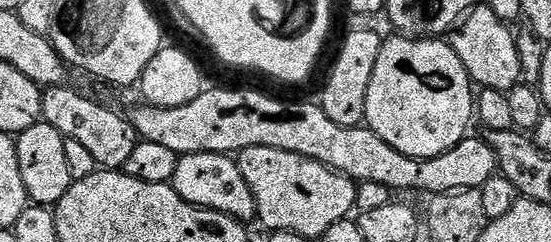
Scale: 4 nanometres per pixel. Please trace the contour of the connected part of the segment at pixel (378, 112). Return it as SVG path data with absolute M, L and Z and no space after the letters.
M392 36L381 45L378 64L374 64L374 76L370 76L370 92L366 92L364 122L390 148L398 148L411 158L436 158L442 152L457 146L469 133L468 125L474 122L474 83L462 68L462 60L451 44L435 38L409 38Z

